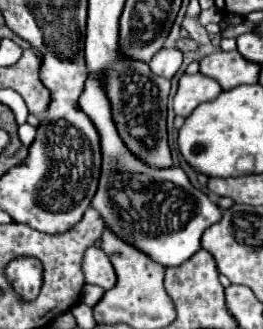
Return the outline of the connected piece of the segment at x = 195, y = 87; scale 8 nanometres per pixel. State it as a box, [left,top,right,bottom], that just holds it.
[173,73,221,117]

